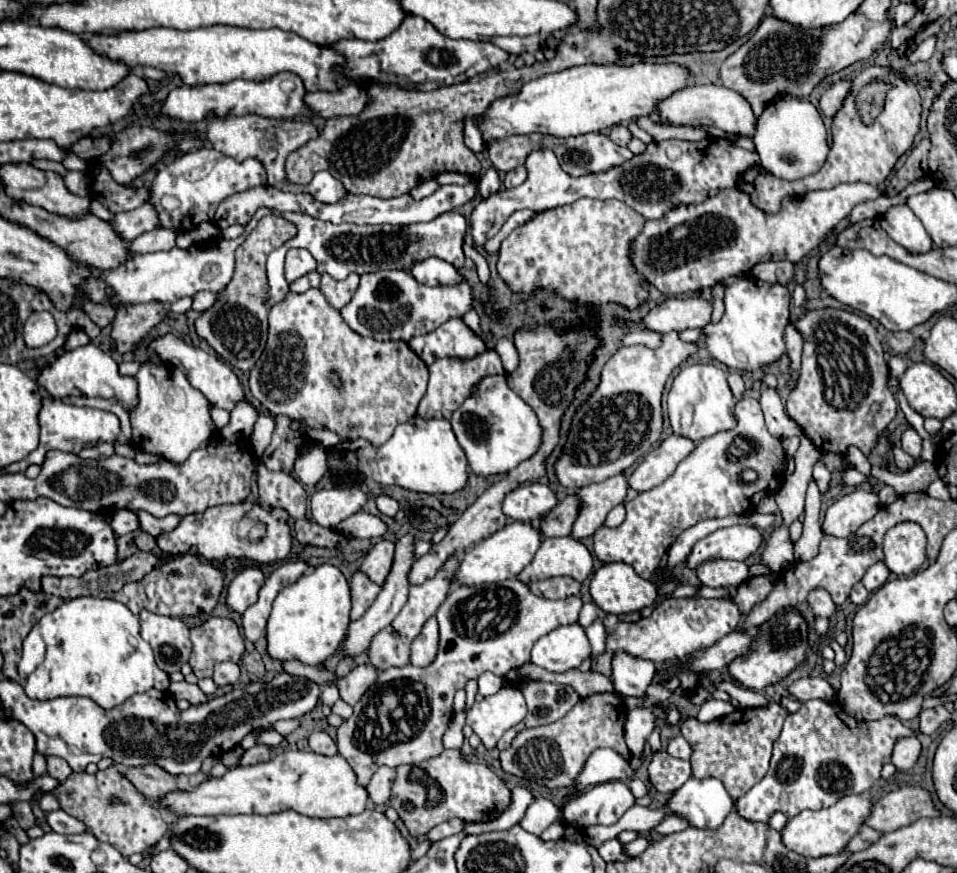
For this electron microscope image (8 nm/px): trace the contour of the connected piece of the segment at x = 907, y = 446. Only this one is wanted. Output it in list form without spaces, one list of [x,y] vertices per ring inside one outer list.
[[[910,427],[902,433],[902,445],[900,445],[908,455],[912,455],[914,459],[920,459],[922,453],[922,437]]]

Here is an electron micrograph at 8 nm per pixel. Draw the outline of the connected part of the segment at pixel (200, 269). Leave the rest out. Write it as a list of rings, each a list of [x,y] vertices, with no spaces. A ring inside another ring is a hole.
[[[262,207],[256,211],[256,215],[252,221],[245,227],[245,231],[238,239],[208,239],[208,241],[200,241],[188,249],[180,249],[174,247],[170,251],[158,251],[158,253],[146,253],[146,255],[134,255],[132,259],[128,259],[124,265],[120,265],[120,269],[108,269],[108,271],[100,271],[102,279],[98,281],[88,281],[88,285],[84,287],[86,295],[100,303],[100,301],[114,301],[120,305],[128,305],[128,303],[150,303],[150,301],[160,301],[160,303],[174,303],[186,295],[196,295],[198,291],[214,291],[220,293],[228,287],[228,283],[232,281],[234,275],[234,251],[236,247],[246,239],[260,219],[268,213],[274,213],[268,207]],[[106,285],[112,287],[114,295],[108,297],[106,295]]]

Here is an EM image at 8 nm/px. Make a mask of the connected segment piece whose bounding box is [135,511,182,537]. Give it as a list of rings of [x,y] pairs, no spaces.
[[[135,511],[135,513],[138,515],[138,519],[140,519],[140,529],[152,533],[154,537],[158,537],[160,533],[166,533],[166,531],[178,527],[180,521],[182,521],[180,515],[166,515],[166,517],[157,518],[145,511]]]

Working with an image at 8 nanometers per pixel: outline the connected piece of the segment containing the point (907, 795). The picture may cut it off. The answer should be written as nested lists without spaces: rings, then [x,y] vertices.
[[[900,787],[872,803],[872,813],[866,819],[866,825],[880,833],[888,833],[910,825],[916,819],[936,815],[940,813],[934,809],[928,791],[922,787]]]

